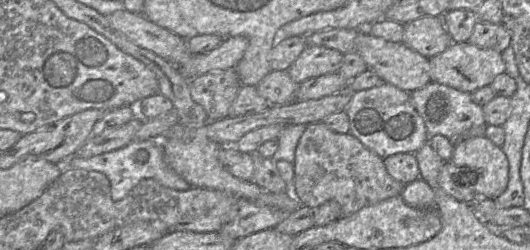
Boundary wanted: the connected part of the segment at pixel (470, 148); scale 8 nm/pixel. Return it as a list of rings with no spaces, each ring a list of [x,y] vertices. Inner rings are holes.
[[[485,135],[456,143],[449,160],[463,169],[468,180],[457,179],[462,187],[473,187],[478,197],[495,199],[508,184],[509,164],[501,147]]]

